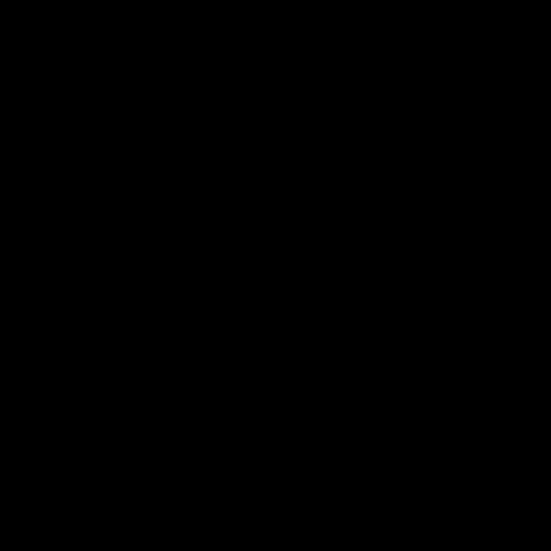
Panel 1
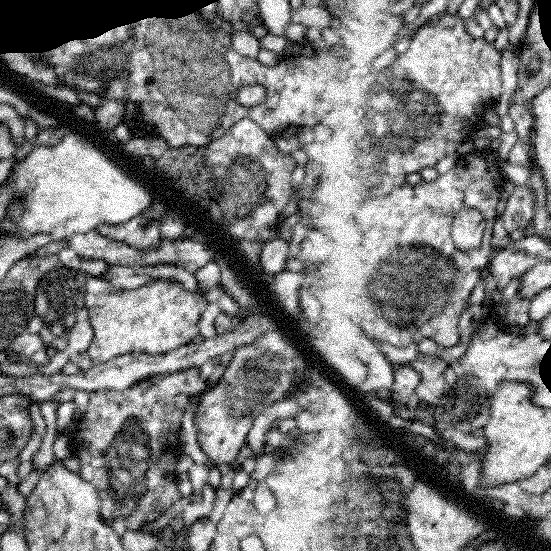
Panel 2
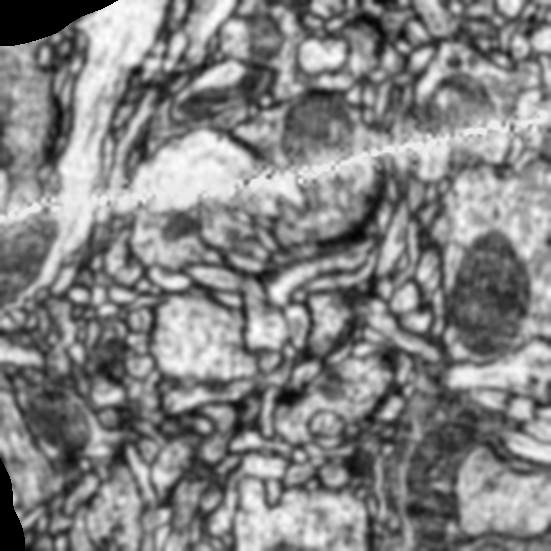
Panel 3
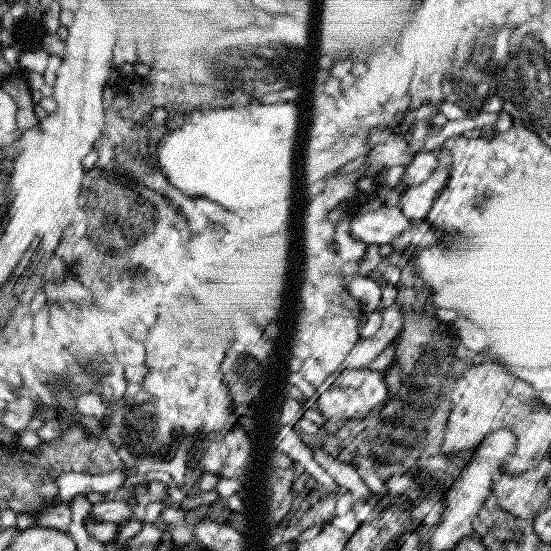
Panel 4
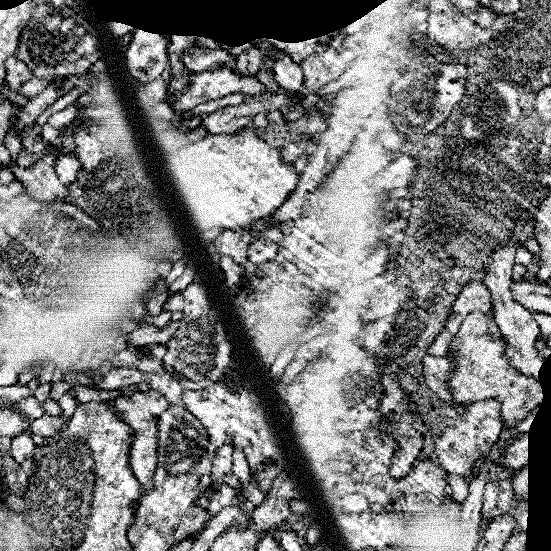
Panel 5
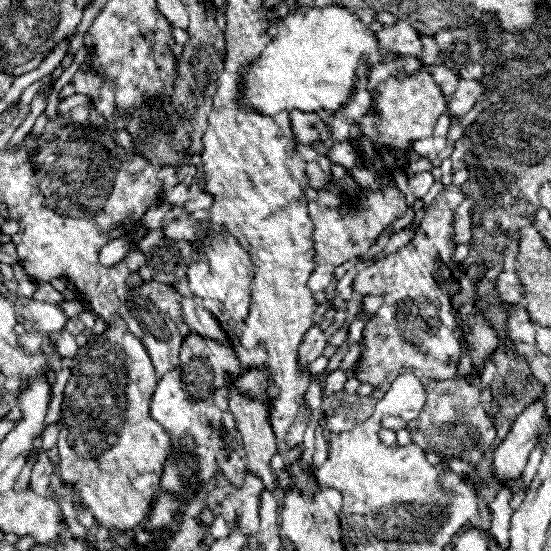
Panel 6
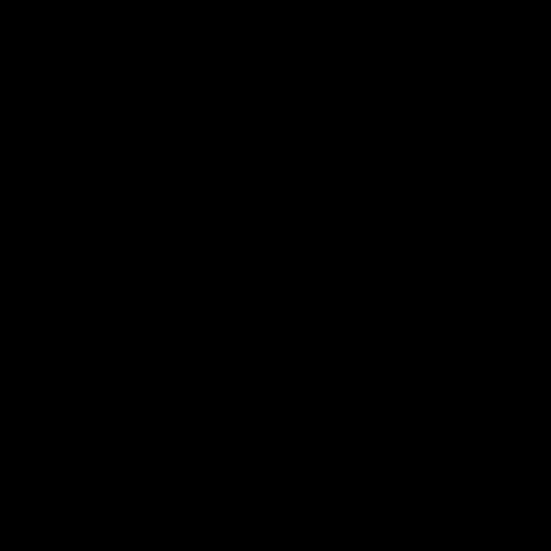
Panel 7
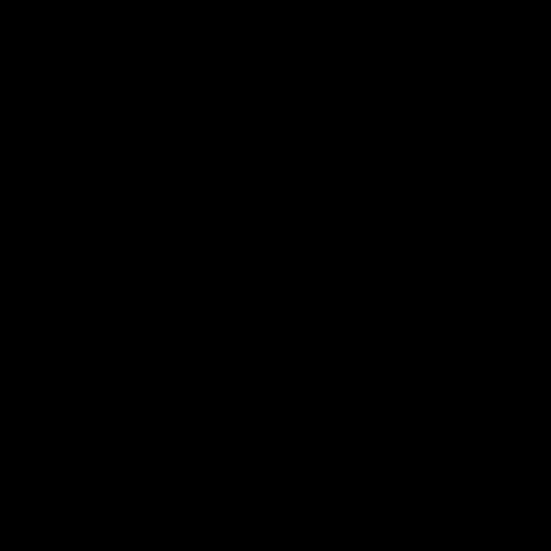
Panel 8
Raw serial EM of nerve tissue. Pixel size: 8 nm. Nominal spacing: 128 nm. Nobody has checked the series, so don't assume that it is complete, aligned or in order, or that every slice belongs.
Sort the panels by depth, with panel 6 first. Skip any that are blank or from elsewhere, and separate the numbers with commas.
6, 5, 4, 3, 2

